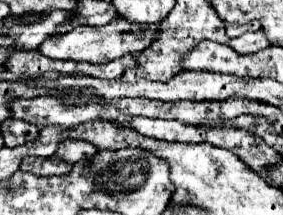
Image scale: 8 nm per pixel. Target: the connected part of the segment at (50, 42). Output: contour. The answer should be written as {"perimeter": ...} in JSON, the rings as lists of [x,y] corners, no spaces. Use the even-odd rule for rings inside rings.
{"perimeter":[[[117,18],[115,22],[107,24],[107,26],[77,26],[67,34],[59,34],[59,36],[51,36],[45,38],[45,42],[39,46],[39,52],[45,54],[47,58],[53,60],[75,60],[75,62],[93,62],[93,64],[103,64],[115,58],[121,58],[127,52],[141,52],[145,50],[153,40],[155,34],[159,30],[157,24],[149,24],[145,26],[145,36],[143,38],[135,38],[133,34],[129,34],[129,22],[125,18]]]}

